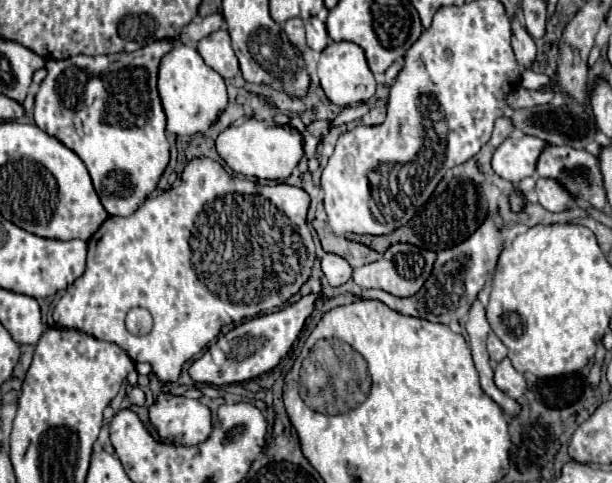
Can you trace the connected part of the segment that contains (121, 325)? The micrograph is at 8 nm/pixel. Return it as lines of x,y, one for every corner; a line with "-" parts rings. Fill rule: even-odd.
191,159
181,175
181,181
171,187
169,191
163,191
157,197
149,197
145,203
141,203
141,207
129,215
129,217
119,217
113,215
109,217
97,231
95,235
89,239
89,249
87,249
87,269
85,273
73,281
65,295
59,299
59,303
53,309
53,319
57,327
73,327
79,331
85,331
87,335
93,335
97,339
103,341
111,341
117,343
121,349
127,351
127,355
135,361
135,363
151,363
153,373
163,381
163,383
175,383
179,379
181,367
185,361
189,361
193,355
197,355
199,351
203,351
211,341
217,339
219,331
223,325
239,325
243,319
255,317
263,311
281,307
285,301
289,301
299,289
301,285
309,279
311,275
311,267
315,261
315,245
313,245
313,237
309,233
307,227
307,209
309,209
309,195
293,185
287,183
277,183
277,185
257,185
249,179
239,179
235,175
229,175
221,163
213,161
213,159
-
133,307
143,307
153,315
153,329
147,335
135,337
129,331
125,331
125,315
129,309

